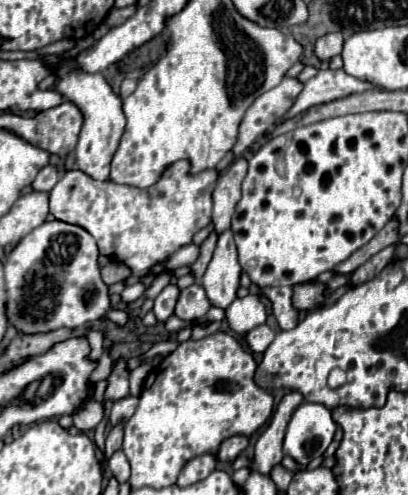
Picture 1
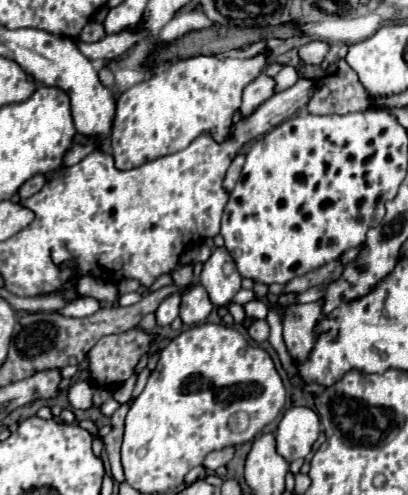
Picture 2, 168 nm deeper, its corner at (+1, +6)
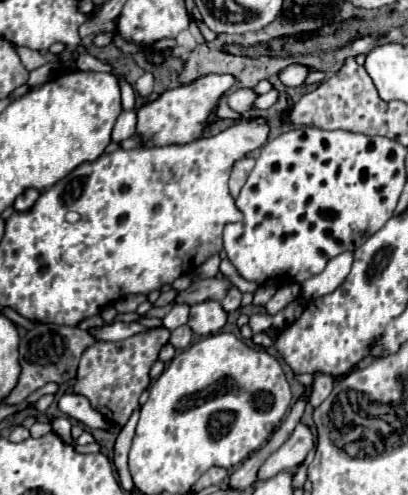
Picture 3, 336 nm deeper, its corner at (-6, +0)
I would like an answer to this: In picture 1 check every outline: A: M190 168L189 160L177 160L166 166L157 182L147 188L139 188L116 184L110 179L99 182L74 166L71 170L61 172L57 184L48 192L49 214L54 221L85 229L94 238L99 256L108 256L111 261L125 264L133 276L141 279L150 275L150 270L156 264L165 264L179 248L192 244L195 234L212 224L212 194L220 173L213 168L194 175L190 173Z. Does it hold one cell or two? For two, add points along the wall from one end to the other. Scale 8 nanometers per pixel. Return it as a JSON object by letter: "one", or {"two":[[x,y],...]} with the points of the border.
{"A":"one"}

